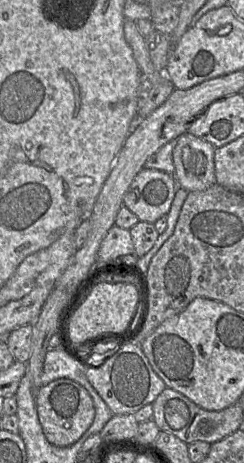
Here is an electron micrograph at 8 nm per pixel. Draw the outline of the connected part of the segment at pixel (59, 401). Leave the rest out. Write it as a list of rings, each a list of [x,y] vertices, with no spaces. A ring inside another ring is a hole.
[[[57,379],[36,391],[36,411],[47,441],[56,447],[69,447],[76,443],[92,425],[95,408],[91,396],[77,382]]]

